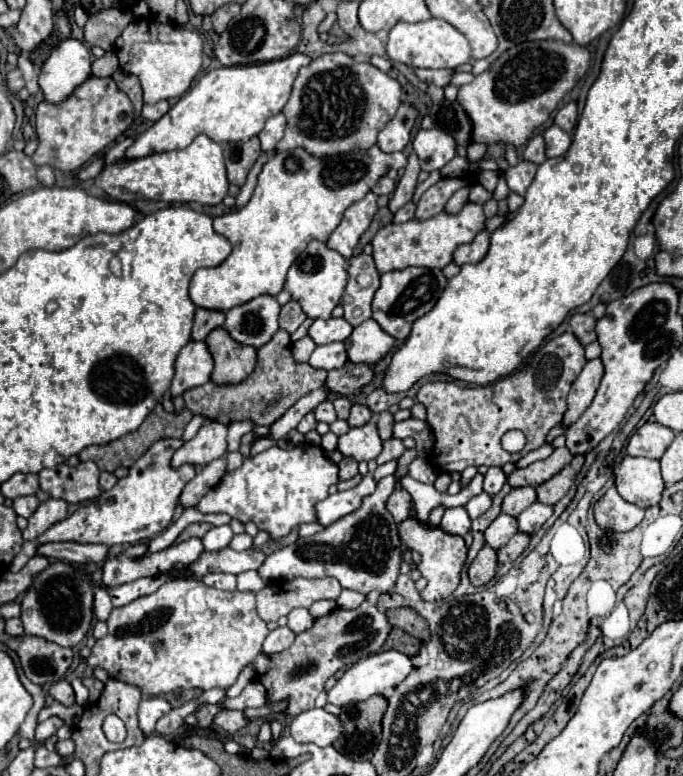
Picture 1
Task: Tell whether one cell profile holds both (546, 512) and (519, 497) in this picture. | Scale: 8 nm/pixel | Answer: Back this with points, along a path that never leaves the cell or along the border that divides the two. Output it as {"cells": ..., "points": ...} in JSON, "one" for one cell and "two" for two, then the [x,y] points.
{"cells":"two","points":[[517,517],[522,512],[524,512],[526,508],[529,508],[532,504],[534,504],[534,502],[537,501]]}

